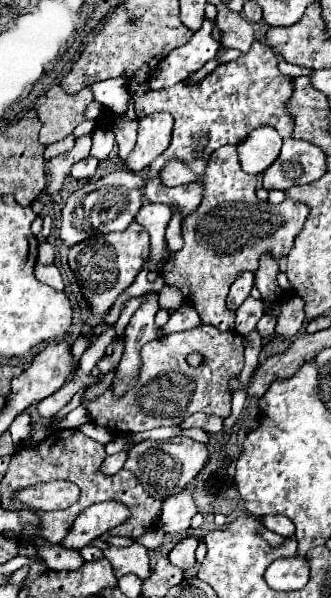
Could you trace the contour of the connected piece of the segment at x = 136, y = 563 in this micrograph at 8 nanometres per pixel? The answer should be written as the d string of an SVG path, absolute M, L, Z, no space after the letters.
M133 543L129 547L107 547L103 549L103 553L105 553L105 559L111 561L117 577L133 573L141 581L145 581L153 573L147 549L139 543Z

